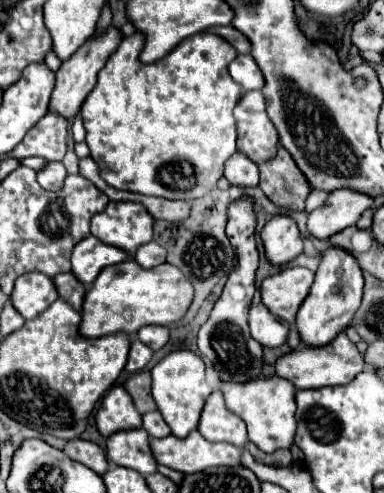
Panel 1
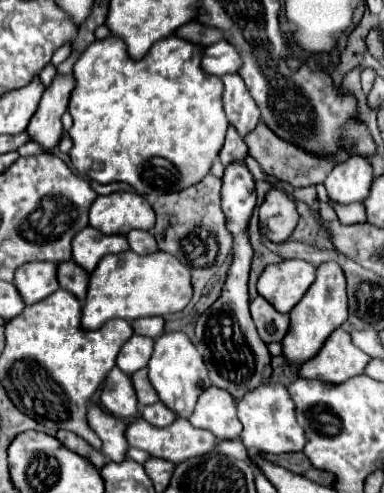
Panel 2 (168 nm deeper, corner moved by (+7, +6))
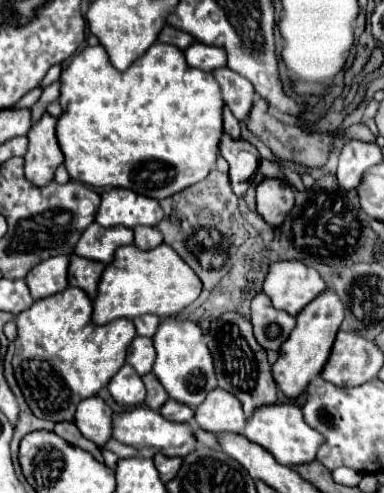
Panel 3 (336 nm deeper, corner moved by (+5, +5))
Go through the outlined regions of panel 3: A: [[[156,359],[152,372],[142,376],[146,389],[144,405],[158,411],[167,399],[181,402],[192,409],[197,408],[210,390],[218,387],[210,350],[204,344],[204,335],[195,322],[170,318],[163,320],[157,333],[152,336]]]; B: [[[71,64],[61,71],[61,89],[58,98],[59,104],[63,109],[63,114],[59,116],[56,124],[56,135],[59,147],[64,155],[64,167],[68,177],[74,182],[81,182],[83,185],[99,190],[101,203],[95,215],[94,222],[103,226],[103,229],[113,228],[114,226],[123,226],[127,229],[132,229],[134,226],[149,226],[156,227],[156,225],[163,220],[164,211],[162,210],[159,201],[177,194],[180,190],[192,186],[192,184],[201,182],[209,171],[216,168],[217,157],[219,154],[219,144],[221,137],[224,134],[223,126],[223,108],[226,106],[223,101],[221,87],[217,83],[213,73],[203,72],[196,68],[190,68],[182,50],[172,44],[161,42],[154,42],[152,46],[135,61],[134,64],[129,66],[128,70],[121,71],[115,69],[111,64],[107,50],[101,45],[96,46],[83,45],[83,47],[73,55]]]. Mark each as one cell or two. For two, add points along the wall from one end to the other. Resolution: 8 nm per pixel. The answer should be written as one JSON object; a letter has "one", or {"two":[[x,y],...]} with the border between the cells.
{"A":{"two":[[151,373],[162,385],[169,398]]},"B":{"two":[[100,190],[114,186],[127,187],[136,193],[141,193],[158,201]]}}

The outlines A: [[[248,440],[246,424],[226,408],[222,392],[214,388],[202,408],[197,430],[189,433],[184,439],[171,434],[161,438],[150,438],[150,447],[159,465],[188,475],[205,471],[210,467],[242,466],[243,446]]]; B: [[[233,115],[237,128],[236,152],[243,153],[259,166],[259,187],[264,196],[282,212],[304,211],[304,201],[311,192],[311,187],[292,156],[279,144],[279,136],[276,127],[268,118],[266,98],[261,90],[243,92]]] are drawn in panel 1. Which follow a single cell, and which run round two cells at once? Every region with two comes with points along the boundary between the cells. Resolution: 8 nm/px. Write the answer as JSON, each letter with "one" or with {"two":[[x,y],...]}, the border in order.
{"A":{"two":[[197,430],[210,440],[229,442],[242,447]]},"B":{"two":[[280,145],[276,149],[276,154],[259,166]]}}

